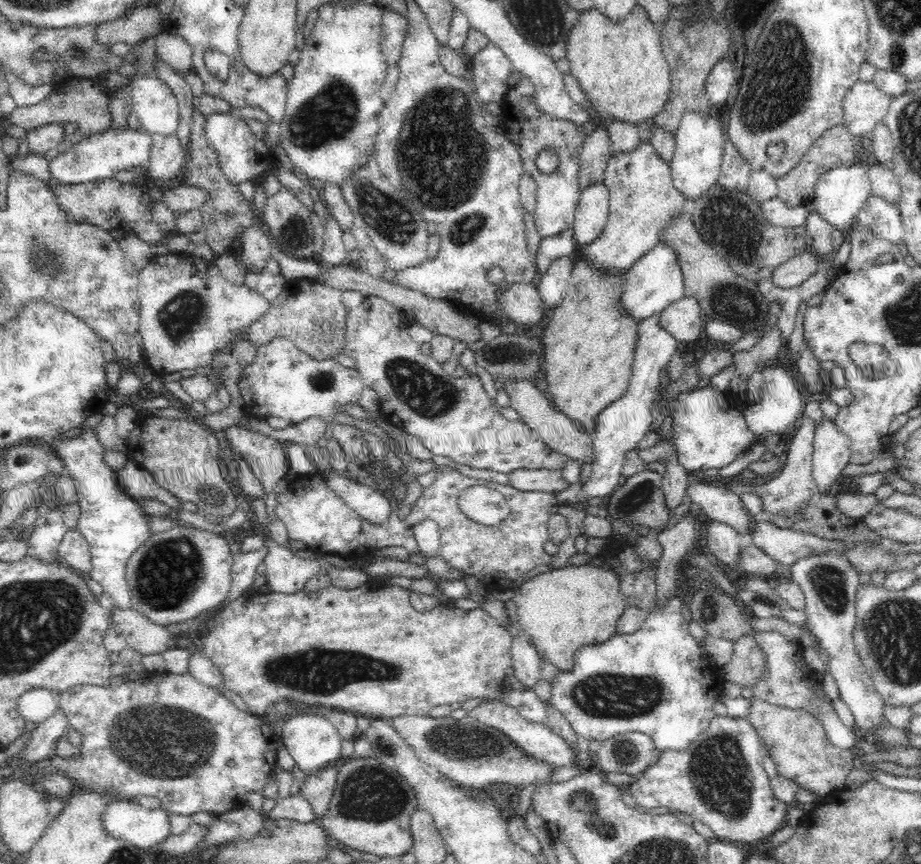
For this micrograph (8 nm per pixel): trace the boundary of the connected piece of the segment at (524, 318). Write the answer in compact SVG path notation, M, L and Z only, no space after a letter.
M532 283L507 284L497 294L496 301L500 303L502 313L517 324L538 324L547 309Z

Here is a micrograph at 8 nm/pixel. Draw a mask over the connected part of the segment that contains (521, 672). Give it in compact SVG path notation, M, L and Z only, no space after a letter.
M513 634L513 645L511 649L514 675L516 679L528 689L533 689L540 681L540 662L537 649L531 642L526 642L517 634Z

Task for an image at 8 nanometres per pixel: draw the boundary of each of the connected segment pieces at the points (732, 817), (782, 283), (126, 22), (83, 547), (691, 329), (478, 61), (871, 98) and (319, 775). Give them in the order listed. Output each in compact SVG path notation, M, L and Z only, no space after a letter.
M716 716L706 732L699 735L691 746L684 750L666 750L659 756L658 762L636 777L629 787L629 794L636 805L650 811L667 811L690 814L694 821L707 824L718 841L743 845L746 848L758 846L786 823L784 815L789 805L772 797L770 778L762 765L762 742L758 731L753 730L746 720Z
M812 248L798 253L776 268L771 276L772 282L778 288L796 288L817 271L819 263L817 253Z
M136 7L126 16L98 25L96 28L96 41L112 46L116 42L137 44L142 38L154 36L161 29L164 20L160 8Z
M76 527L67 529L57 551L60 562L88 576L92 570L90 545Z
M682 298L667 307L660 316L660 327L680 343L696 340L704 332L706 318L696 298Z
M493 42L473 55L471 69L475 91L483 105L500 102L510 90L516 73L512 61Z
M858 81L844 97L843 124L858 140L870 137L874 127L886 116L891 100L873 82Z
M326 766L318 772L307 775L306 780L300 783L300 794L311 804L318 818L328 810L336 786L337 774L338 770L335 767Z

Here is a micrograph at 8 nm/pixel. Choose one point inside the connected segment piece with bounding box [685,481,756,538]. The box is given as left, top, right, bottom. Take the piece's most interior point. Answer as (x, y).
(725, 506)

